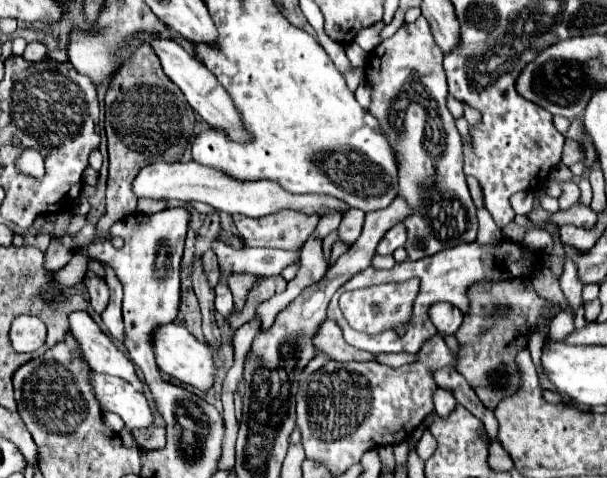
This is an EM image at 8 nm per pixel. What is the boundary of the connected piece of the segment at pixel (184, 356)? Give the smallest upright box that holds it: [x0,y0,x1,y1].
[154,323,216,393]

